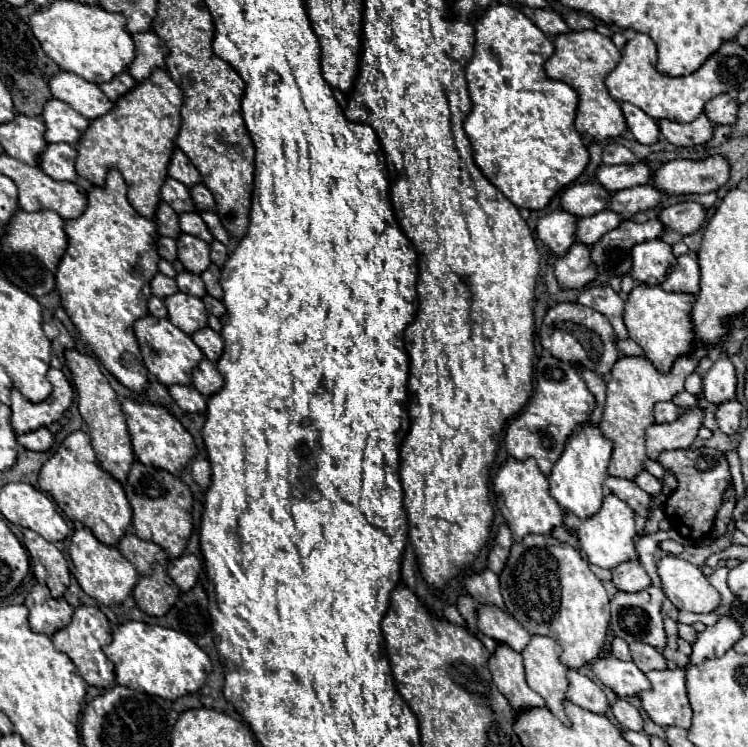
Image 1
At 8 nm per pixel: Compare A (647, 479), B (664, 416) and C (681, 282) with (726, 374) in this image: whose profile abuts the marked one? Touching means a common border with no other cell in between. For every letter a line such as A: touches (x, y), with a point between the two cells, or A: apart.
A: apart
B: apart
C: apart

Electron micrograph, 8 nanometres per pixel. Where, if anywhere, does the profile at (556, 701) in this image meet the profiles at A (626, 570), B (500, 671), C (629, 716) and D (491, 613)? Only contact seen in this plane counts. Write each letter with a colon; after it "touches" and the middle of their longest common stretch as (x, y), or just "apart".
A: apart
B: touches (528, 685)
C: apart
D: touches (526, 644)

